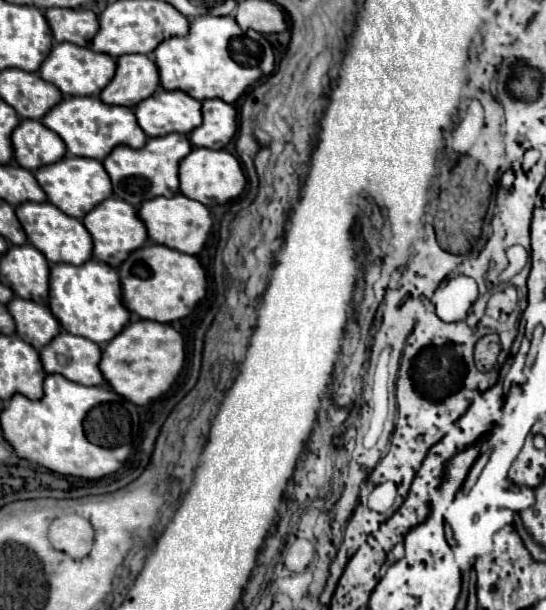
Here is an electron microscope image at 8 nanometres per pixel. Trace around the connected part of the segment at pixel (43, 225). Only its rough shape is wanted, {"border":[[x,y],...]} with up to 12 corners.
{"border":[[50,201],[22,203],[28,241],[50,263],[92,259],[84,223]]}

